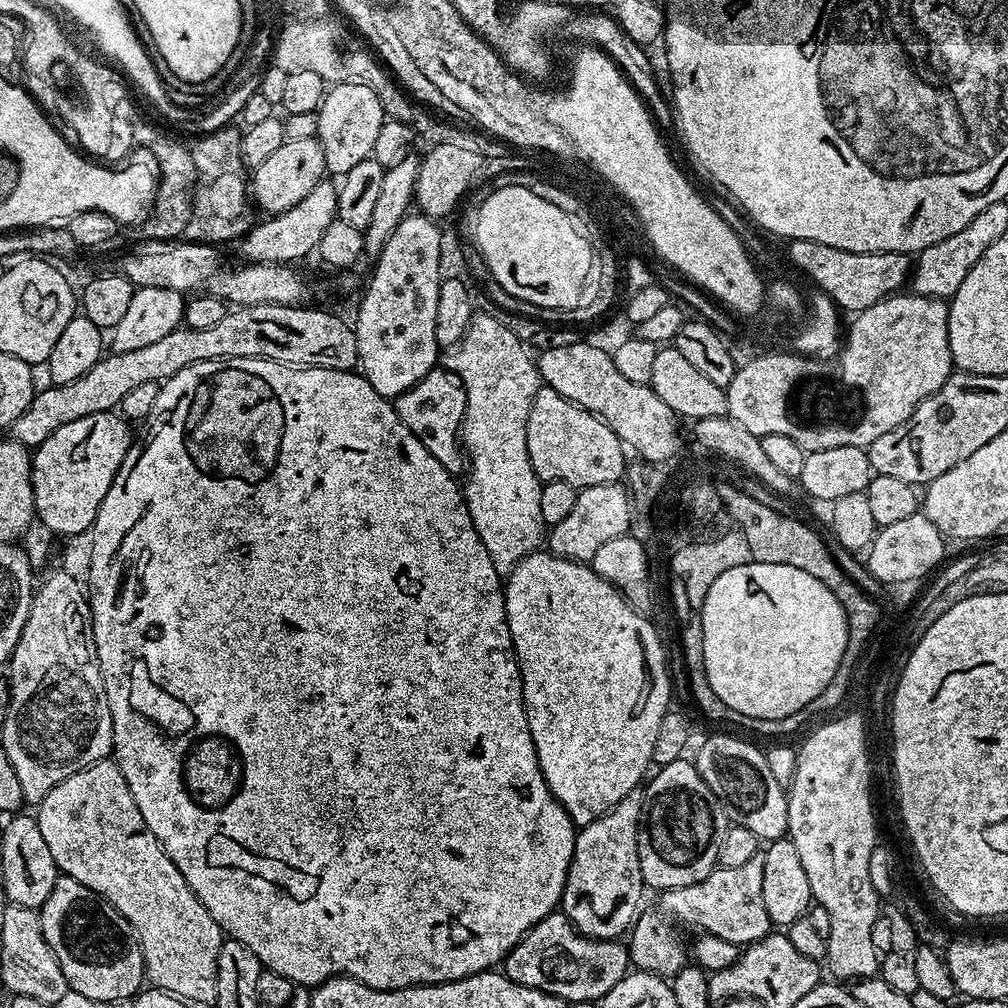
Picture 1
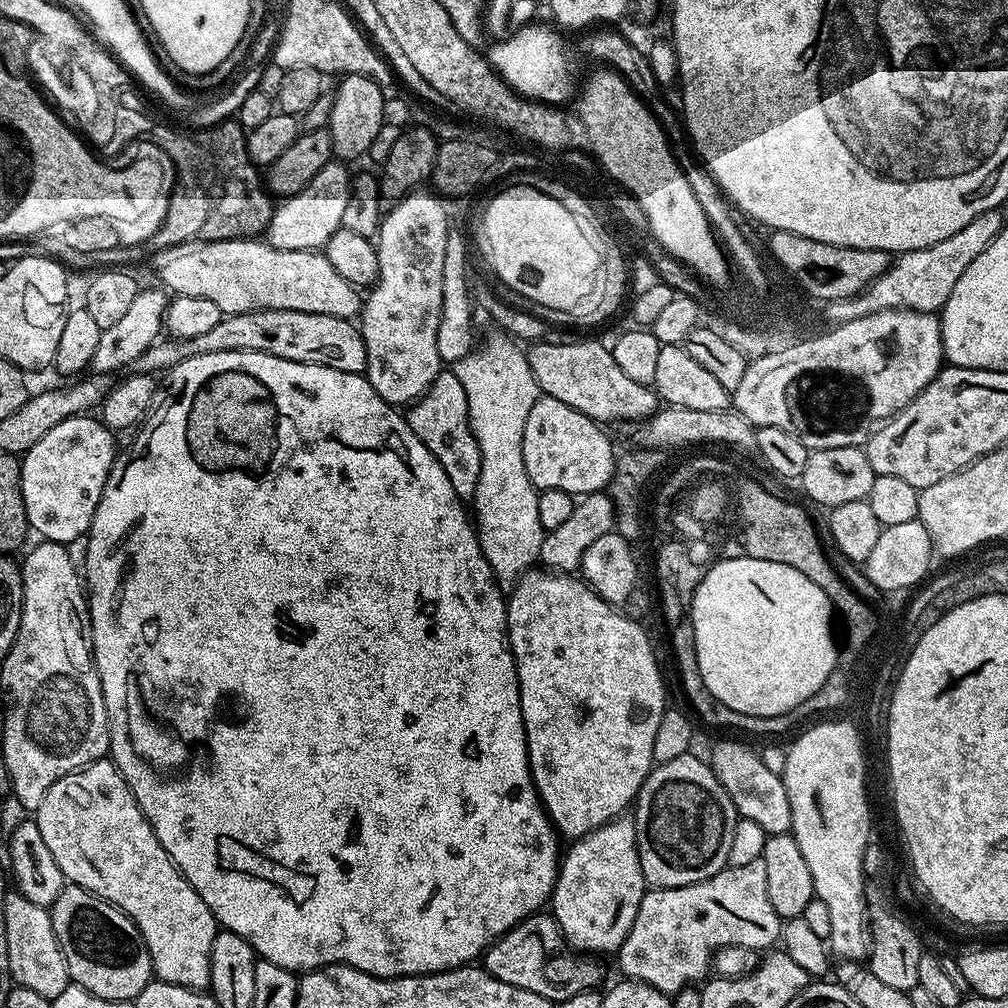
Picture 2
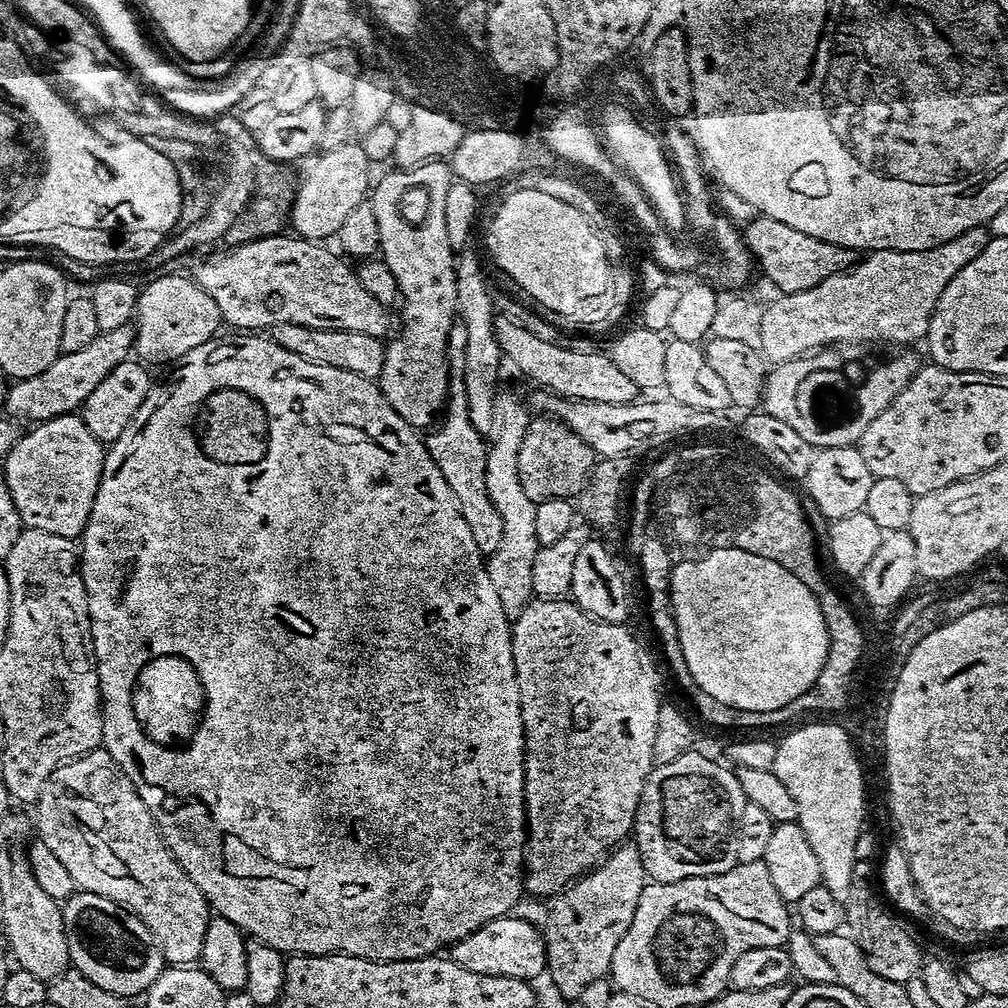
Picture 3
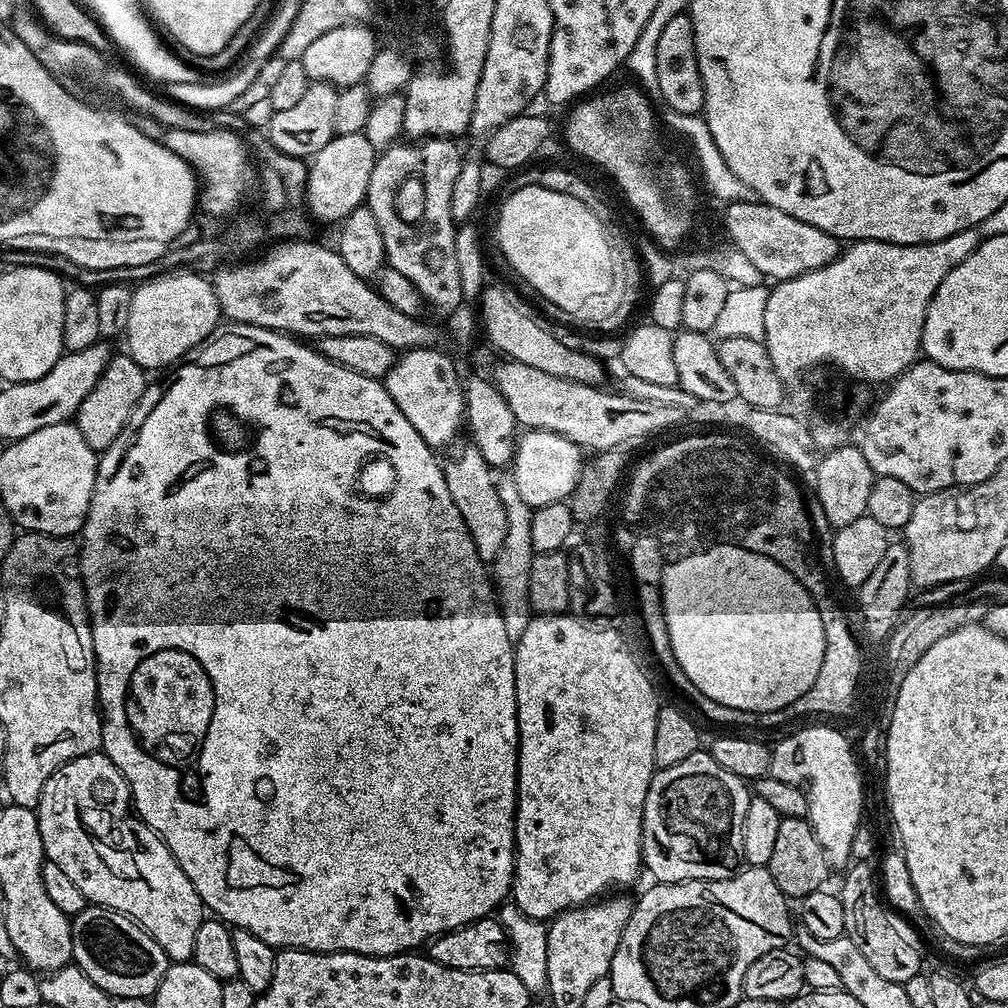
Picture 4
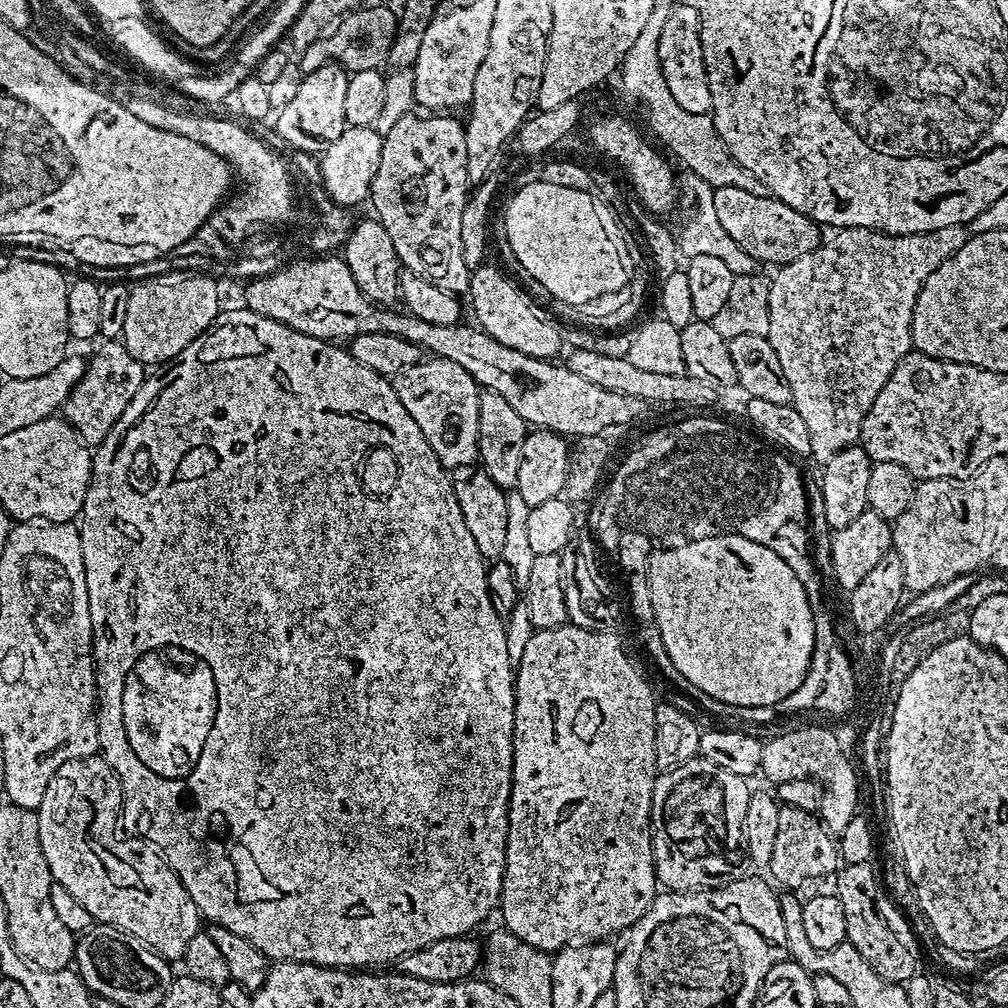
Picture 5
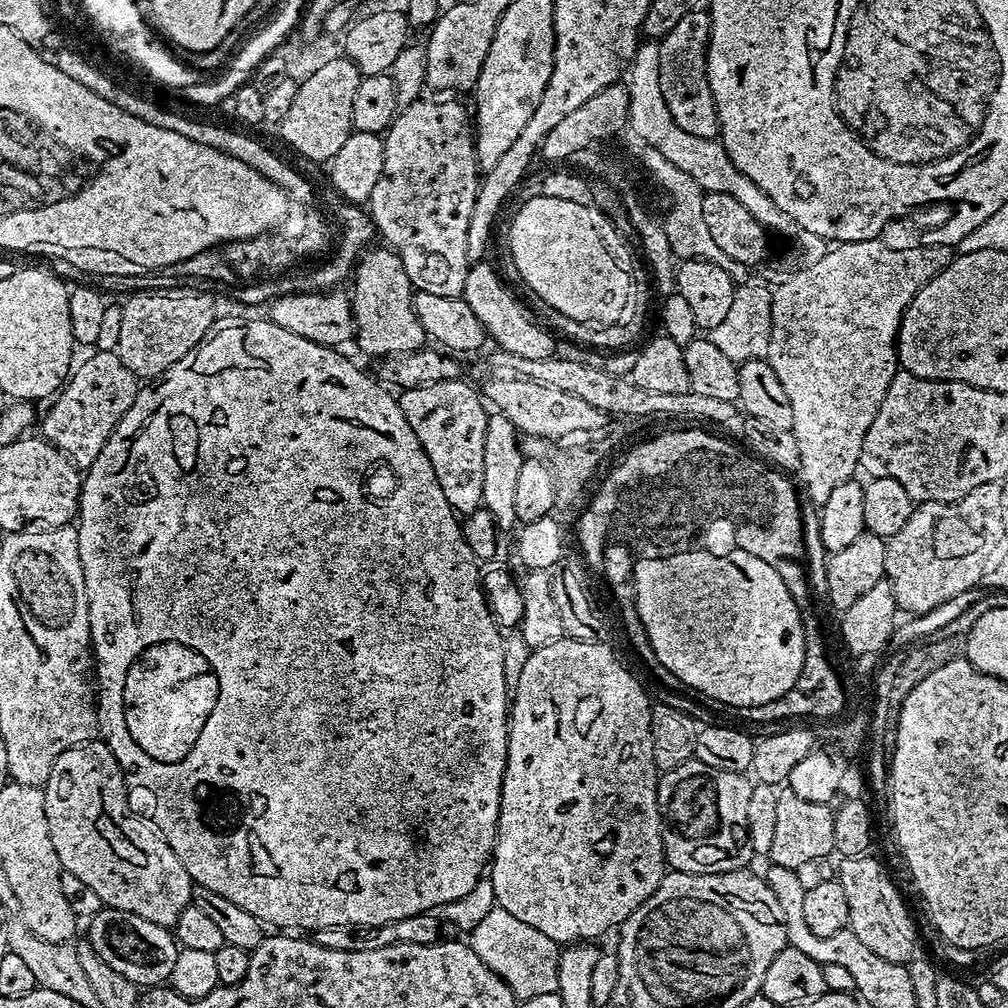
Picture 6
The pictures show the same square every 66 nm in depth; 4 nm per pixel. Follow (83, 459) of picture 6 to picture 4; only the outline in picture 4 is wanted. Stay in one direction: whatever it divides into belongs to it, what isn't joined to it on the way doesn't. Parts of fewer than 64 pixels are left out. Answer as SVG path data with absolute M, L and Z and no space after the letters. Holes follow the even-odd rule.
M113 355L112 359L108 361L106 370L102 370L94 390L90 390L90 394L86 394L86 398L82 398L74 417L74 423L80 429L82 438L86 438L86 442L98 454L110 447L118 438L118 434L122 434L129 427L130 421L133 419L132 411L139 406L140 399L144 396L144 387L148 384L148 380L144 376L147 376L145 369L140 368L132 356Z

